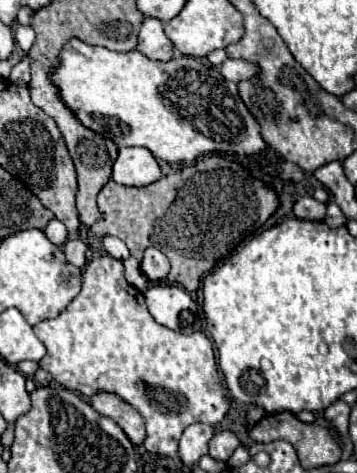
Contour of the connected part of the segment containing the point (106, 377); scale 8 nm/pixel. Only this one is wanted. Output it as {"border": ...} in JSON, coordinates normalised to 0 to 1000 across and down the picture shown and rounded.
{"border":[[[294,537],[261,545],[232,575],[232,609],[210,626],[210,634],[143,677],[120,677],[92,689],[98,710],[126,727],[132,748],[109,765],[109,774],[148,791],[148,799],[238,841],[255,841],[277,829],[328,833],[345,850],[367,854],[406,888],[412,922],[401,943],[423,960],[451,964],[496,964],[496,939],[507,913],[546,892],[569,896],[613,896],[636,867],[641,850],[630,841],[630,825],[608,786],[597,727],[569,702],[541,702],[535,710],[513,710],[479,693],[457,693],[429,677],[412,660],[412,643],[401,622],[373,609],[350,592],[350,567],[339,550]]]}

